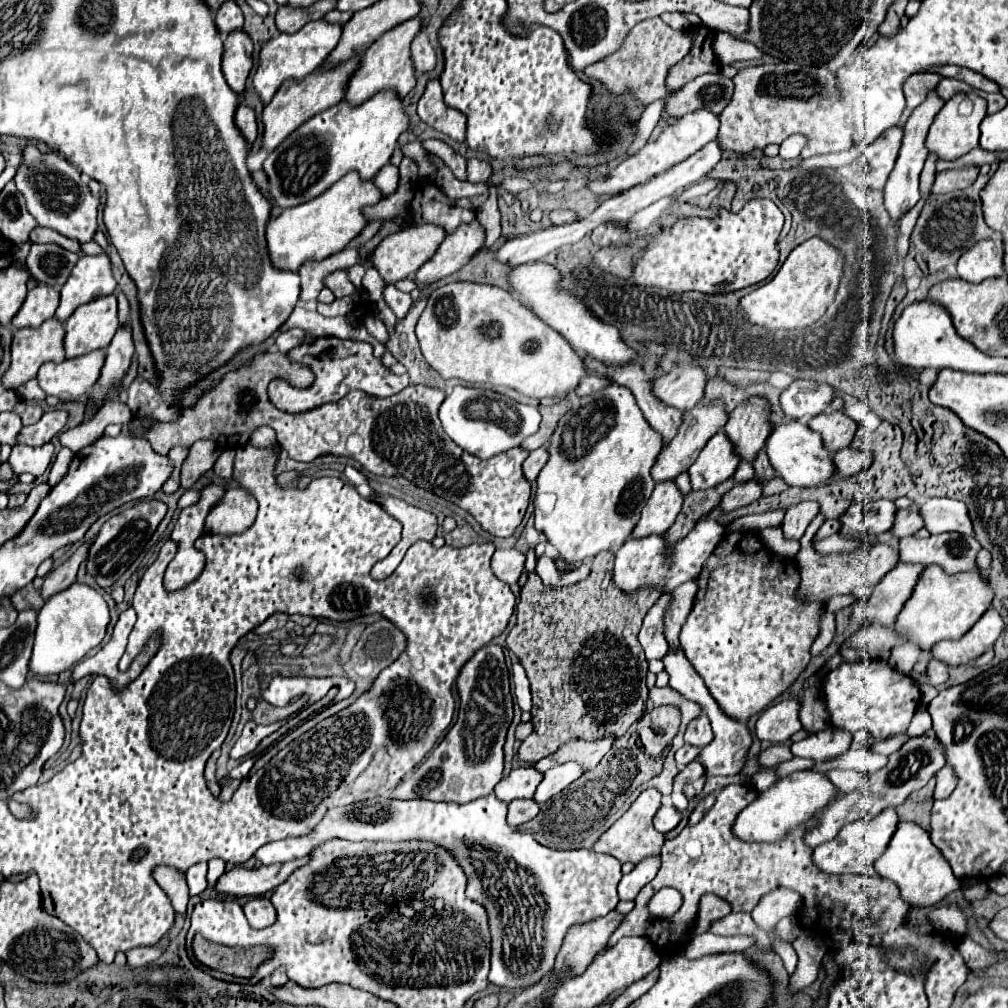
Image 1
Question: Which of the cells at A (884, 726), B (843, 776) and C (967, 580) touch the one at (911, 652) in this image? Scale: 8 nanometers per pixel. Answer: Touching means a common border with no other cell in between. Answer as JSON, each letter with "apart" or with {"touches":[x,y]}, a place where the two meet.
{"A":{"touches":[896,668]},"B":"apart","C":{"touches":[915,644]}}

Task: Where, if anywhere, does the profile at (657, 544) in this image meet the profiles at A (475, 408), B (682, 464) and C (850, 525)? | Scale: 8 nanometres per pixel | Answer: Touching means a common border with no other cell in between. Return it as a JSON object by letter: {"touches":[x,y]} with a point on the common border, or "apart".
{"A":"apart","B":"apart","C":"apart"}

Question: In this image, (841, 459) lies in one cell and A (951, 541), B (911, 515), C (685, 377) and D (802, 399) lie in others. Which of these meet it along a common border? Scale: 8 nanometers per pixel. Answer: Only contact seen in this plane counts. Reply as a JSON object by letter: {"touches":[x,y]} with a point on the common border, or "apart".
{"A":"apart","B":"apart","C":"apart","D":"apart"}

